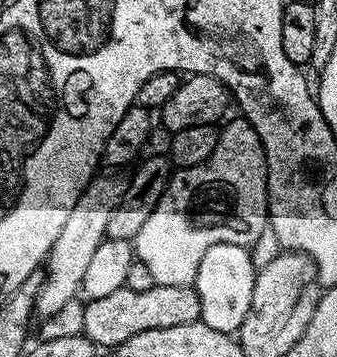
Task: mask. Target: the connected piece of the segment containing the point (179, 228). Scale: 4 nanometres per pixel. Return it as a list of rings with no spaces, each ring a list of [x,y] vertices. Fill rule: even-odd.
[[[238,120],[239,122],[231,122],[225,125],[219,131],[219,143],[213,152],[213,156],[209,156],[209,160],[205,160],[196,166],[184,166],[176,169],[171,175],[171,182],[165,188],[165,196],[161,196],[161,200],[157,204],[157,208],[153,208],[153,216],[149,216],[149,220],[145,220],[141,232],[137,232],[137,236],[133,239],[133,249],[135,257],[141,264],[145,264],[145,268],[149,268],[149,272],[153,276],[155,285],[164,286],[165,284],[173,284],[174,286],[192,285],[200,277],[199,265],[201,264],[201,256],[205,256],[205,252],[209,252],[209,248],[213,248],[213,244],[237,244],[238,246],[254,247],[254,242],[269,230],[269,215],[267,212],[267,164],[263,153],[263,145],[259,142],[259,137],[254,128],[252,128],[246,120]]]

